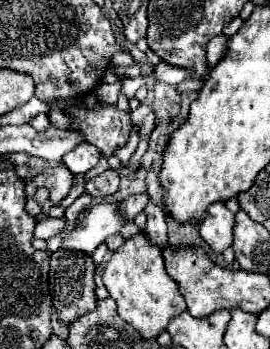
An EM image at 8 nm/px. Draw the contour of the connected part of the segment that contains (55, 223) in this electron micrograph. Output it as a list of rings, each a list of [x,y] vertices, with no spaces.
[[[47,217],[47,219],[43,219],[43,221],[39,221],[39,223],[35,225],[35,237],[47,241],[49,237],[59,235],[65,227],[67,227],[67,219],[65,219],[65,217],[59,217],[59,219]]]

